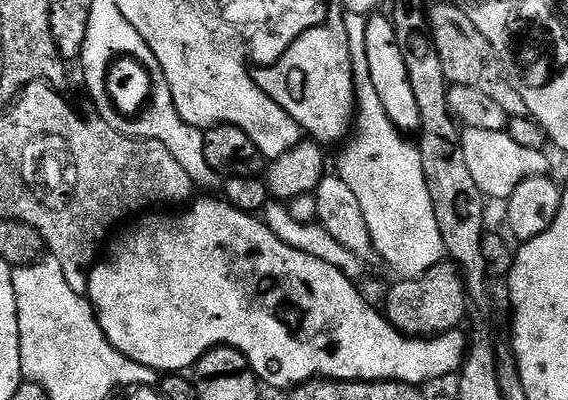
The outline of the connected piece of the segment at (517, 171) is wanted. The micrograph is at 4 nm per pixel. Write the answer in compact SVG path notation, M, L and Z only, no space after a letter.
M466 128L461 134L461 145L463 158L471 170L471 178L475 178L475 186L479 186L482 196L490 201L508 201L509 196L515 194L515 186L519 186L519 182L544 176L550 171L549 160L544 151L527 150L527 146L519 146L519 142L515 142L515 138L511 138L508 131Z

